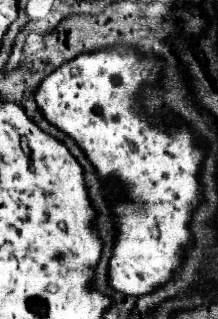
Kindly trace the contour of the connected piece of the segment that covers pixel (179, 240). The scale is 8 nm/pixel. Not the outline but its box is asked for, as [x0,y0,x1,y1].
[34,48,200,296]

